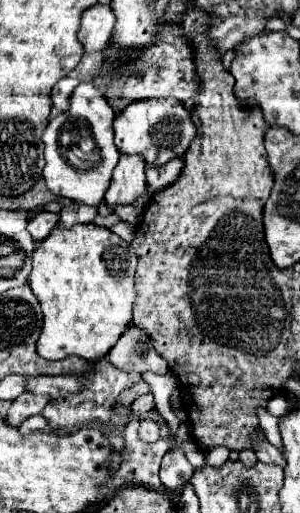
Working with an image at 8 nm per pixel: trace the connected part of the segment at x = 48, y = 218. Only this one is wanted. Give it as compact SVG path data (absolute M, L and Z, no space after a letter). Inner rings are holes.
M39 211L35 217L29 219L27 231L33 235L35 241L45 239L45 235L55 227L55 223L59 221L59 213L51 213L51 211Z

